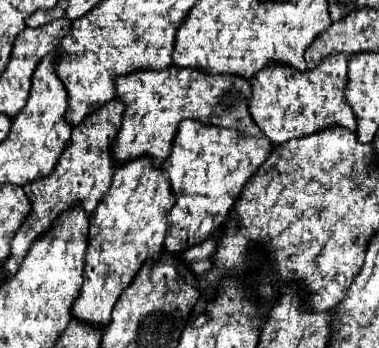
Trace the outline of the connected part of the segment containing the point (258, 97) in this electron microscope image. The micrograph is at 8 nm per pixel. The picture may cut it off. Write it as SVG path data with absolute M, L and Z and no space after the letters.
M331 54L321 60L313 70L293 70L287 64L265 66L253 78L253 96L249 112L261 132L273 142L283 144L291 138L301 138L321 130L323 126L343 126L355 130L355 114L343 98L347 84L347 54Z

